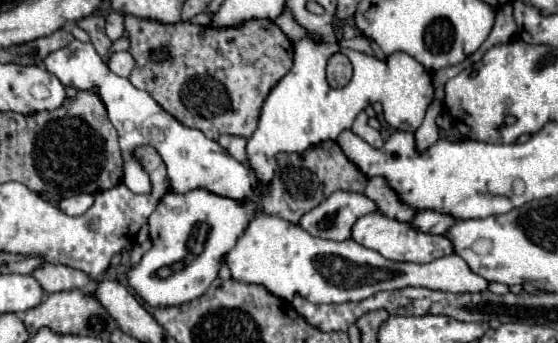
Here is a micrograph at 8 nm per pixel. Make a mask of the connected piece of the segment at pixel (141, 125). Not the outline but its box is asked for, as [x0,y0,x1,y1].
[44,40,258,204]

